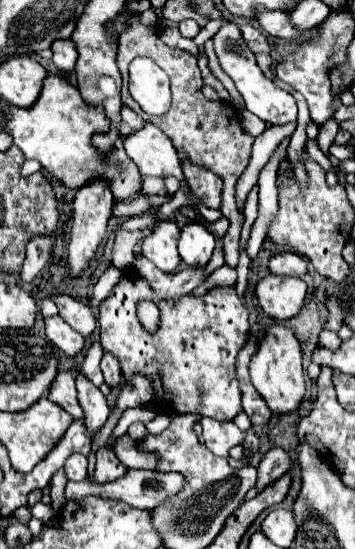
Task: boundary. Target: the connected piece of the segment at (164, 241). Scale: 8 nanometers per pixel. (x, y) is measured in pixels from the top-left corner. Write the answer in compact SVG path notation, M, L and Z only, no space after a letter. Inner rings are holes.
M161 220L153 234L149 234L141 248L143 256L153 262L161 272L173 274L177 266L181 264L181 256L177 252L177 240L179 240L179 228L175 222Z

